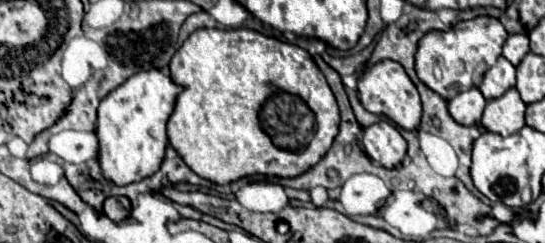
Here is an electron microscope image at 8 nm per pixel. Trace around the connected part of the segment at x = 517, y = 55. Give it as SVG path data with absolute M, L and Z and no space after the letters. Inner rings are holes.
M523 33L509 35L509 39L503 45L503 57L517 67L527 53L529 53L528 35Z

